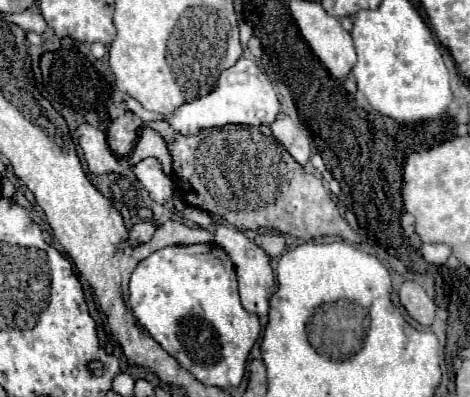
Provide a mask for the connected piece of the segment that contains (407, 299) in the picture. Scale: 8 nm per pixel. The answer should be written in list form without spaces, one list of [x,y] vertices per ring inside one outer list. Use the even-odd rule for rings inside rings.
[[[404,282],[400,288],[400,302],[406,308],[406,312],[422,326],[430,326],[434,322],[434,300],[424,292],[420,284]]]

